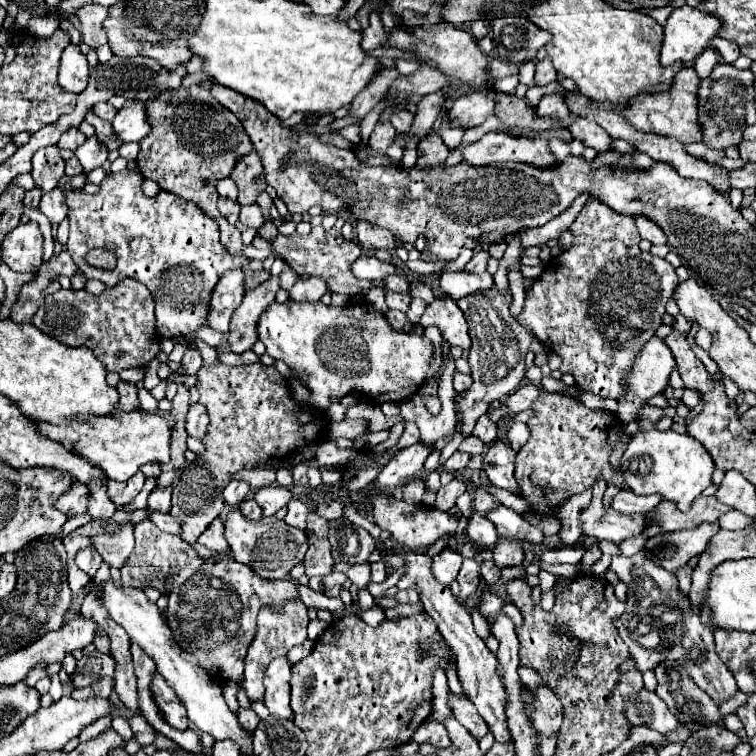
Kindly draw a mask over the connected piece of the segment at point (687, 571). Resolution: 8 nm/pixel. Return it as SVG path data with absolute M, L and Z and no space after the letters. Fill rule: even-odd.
M684 565L680 571L674 573L676 579L678 579L678 589L690 589L690 583L692 583L692 569L688 565Z

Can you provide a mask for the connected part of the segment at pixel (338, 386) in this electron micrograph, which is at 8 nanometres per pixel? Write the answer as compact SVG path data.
M288 299L286 303L272 303L258 319L258 339L266 345L266 353L274 359L282 359L292 367L310 387L310 405L326 409L330 403L340 401L348 393L358 393L376 401L400 401L412 397L426 381L426 369L430 365L434 345L424 335L408 335L394 331L384 315L372 305L324 305L300 303Z

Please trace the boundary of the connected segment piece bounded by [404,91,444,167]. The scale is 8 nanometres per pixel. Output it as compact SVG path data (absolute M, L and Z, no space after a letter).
M436 91L430 95L424 95L422 101L418 103L418 109L414 113L414 123L412 127L404 133L404 165L412 167L416 165L416 151L418 151L418 143L430 133L438 113L440 113L440 105L444 103L444 93Z

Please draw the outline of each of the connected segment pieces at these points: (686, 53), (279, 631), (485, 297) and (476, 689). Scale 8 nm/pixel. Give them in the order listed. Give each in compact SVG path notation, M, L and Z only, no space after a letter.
M690 5L672 11L664 25L660 63L664 67L672 65L674 61L692 63L708 47L708 41L718 29L720 19L716 19L712 13L698 11Z
M288 599L288 603L284 603L284 607L280 607L280 611L272 611L272 607L260 609L256 639L252 639L246 659L244 659L244 689L246 689L246 695L250 701L264 699L262 679L264 679L264 671L266 671L268 663L274 657L284 657L292 647L300 645L306 639L306 625L308 625L306 605L300 599Z
M495 287L458 299L458 307L462 309L462 313L468 321L468 331L470 331L470 339L472 339L472 347L470 347L470 355L468 355L472 385L470 385L470 389L464 391L462 399L456 403L462 437L472 433L480 415L484 415L496 399L500 401L502 397L514 393L522 385L522 379L526 373L526 365L524 365L526 353L528 351L532 351L534 355L546 353L544 345L538 339L534 339L532 333L524 331L520 327L520 323L508 313L511 302L510 289L502 295Z
M402 545L400 547L400 555L406 561L406 573L400 579L400 589L402 587L418 587L420 593L420 601L426 607L426 613L436 621L438 631L442 633L442 637L446 639L446 643L456 651L458 661L456 661L456 669L458 669L458 679L462 683L462 691L466 693L466 697L474 703L474 707L478 709L480 717L488 723L490 731L494 733L496 741L500 743L508 743L512 741L508 727L506 727L506 691L504 691L504 683L502 679L496 675L496 655L488 651L486 643L474 633L472 627L472 619L470 613L464 605L458 603L458 599L450 593L448 585L442 585L434 579L432 571L430 571L430 557L424 553L414 553L414 551L406 551Z

